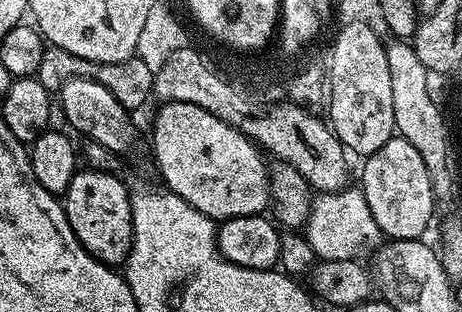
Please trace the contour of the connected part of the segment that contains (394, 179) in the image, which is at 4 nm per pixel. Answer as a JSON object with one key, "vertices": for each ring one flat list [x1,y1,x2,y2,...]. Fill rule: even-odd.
{"vertices":[[401,136,389,138,385,147,370,154,363,165,363,182,361,188,365,195,365,200,369,203,369,208,373,211,373,218,382,231,384,238,392,242,413,241,424,236,423,232,431,225,431,216,435,213,437,202,430,186,429,174,425,169,425,162,421,159,420,152,413,144,409,143]]}

